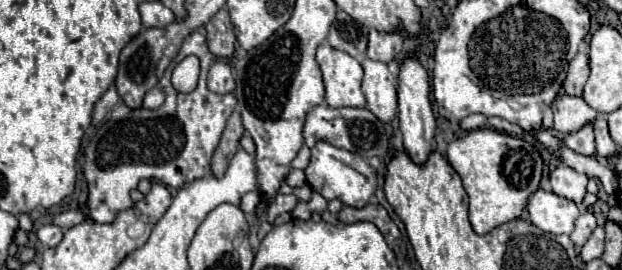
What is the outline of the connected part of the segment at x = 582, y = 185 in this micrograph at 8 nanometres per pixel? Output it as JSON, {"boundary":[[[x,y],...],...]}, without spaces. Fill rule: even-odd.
{"boundary":[[[560,165],[550,173],[550,183],[552,183],[552,191],[556,195],[572,199],[576,205],[580,205],[586,195],[588,177],[568,165]]]}

